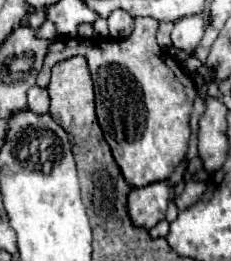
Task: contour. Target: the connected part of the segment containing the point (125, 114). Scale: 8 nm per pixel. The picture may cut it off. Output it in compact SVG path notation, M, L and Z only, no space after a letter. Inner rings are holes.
M136 18L134 32L124 40L86 40L86 38L62 38L56 40L46 56L44 68L38 72L36 84L46 88L50 82L50 72L54 64L68 60L72 56L84 56L90 66L90 74L94 80L96 94L96 116L104 130L104 138L112 148L114 160L120 166L126 182L134 188L142 188L160 180L168 180L172 170L180 164L188 150L190 138L190 112L196 96L196 86L190 76L182 72L178 62L174 62L158 44L156 44L156 28L158 22L154 18Z

